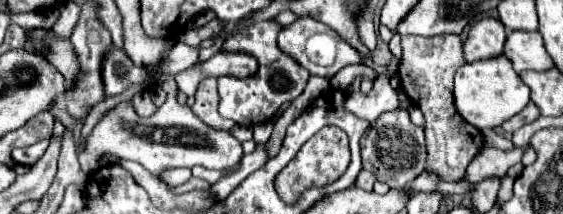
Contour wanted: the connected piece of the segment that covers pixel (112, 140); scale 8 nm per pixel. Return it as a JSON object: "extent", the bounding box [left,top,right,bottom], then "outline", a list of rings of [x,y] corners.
{"extent":[80,74,242,176],"outline":[[[162,74],[160,86],[168,86],[168,100],[154,116],[140,118],[134,112],[132,102],[126,100],[116,104],[100,118],[100,122],[88,134],[84,150],[80,152],[80,166],[88,176],[98,170],[98,158],[104,154],[134,160],[150,170],[154,176],[158,176],[166,168],[192,168],[196,164],[210,170],[226,170],[242,160],[242,146],[232,134],[202,124],[202,120],[198,120],[190,108],[184,108],[176,102],[178,86],[174,82],[174,76]]]}

